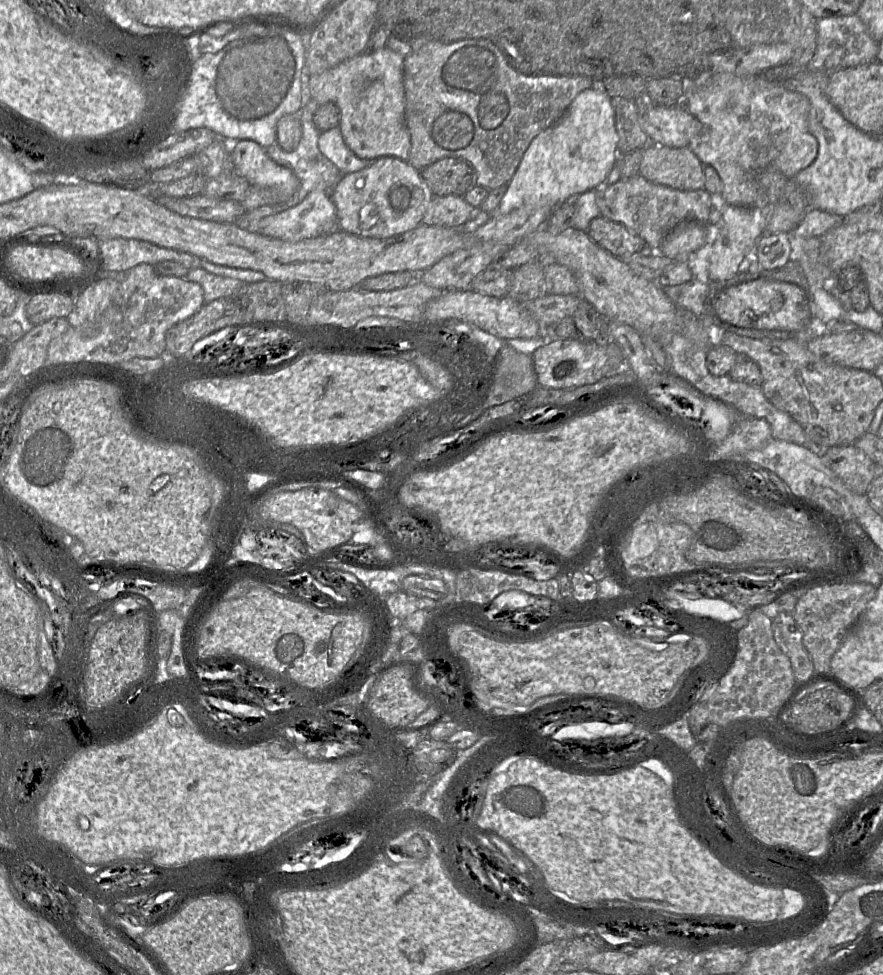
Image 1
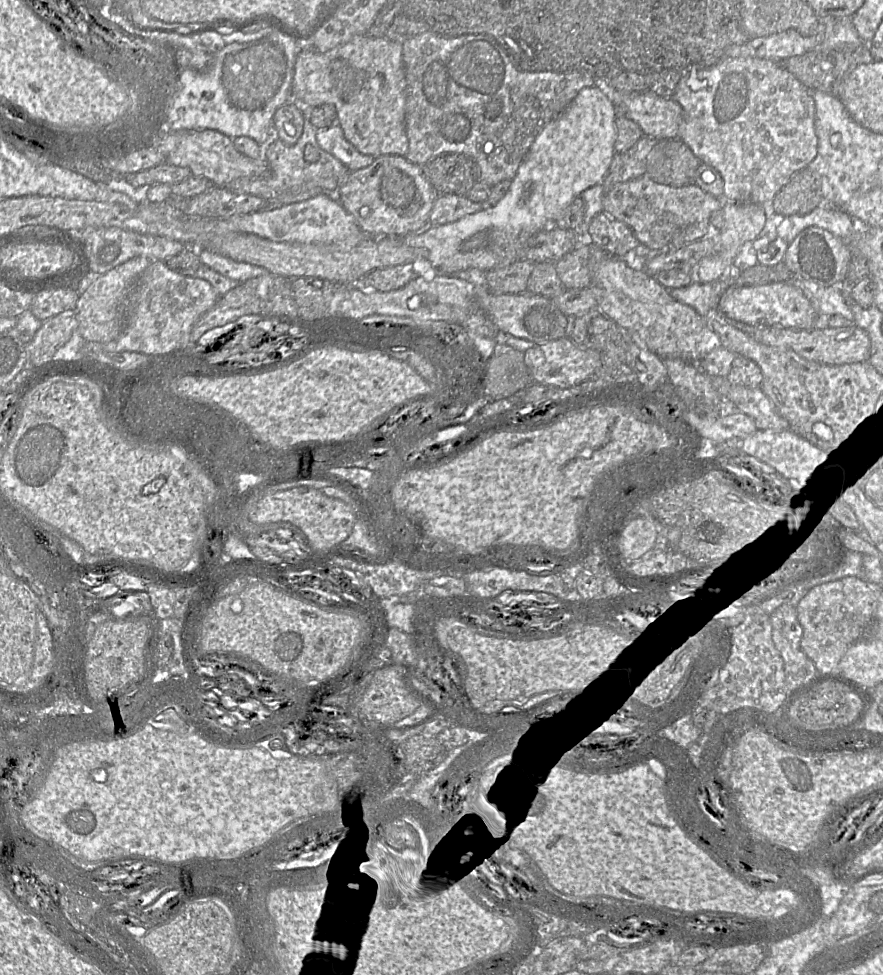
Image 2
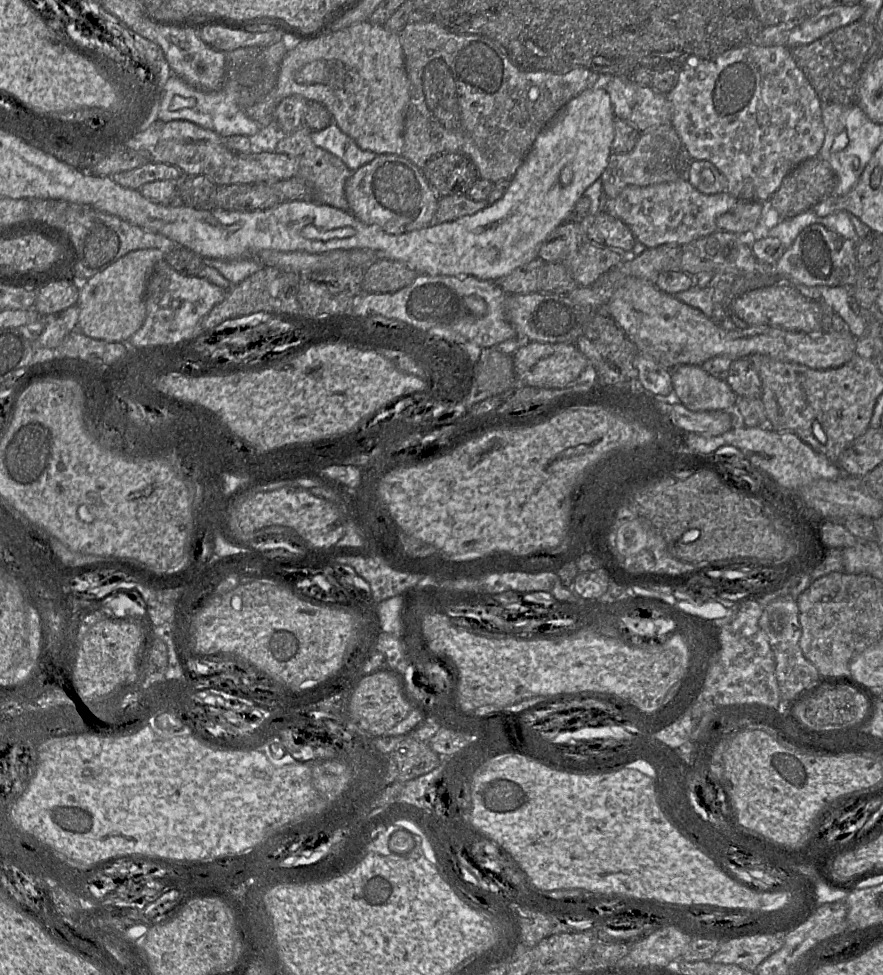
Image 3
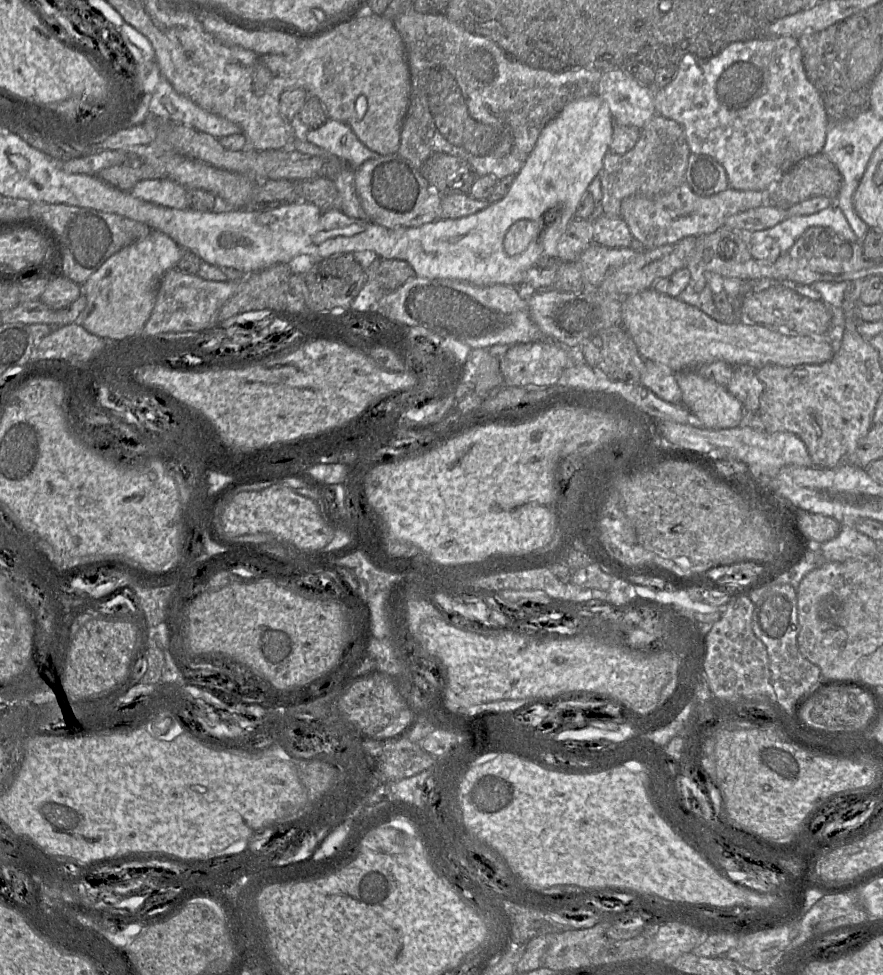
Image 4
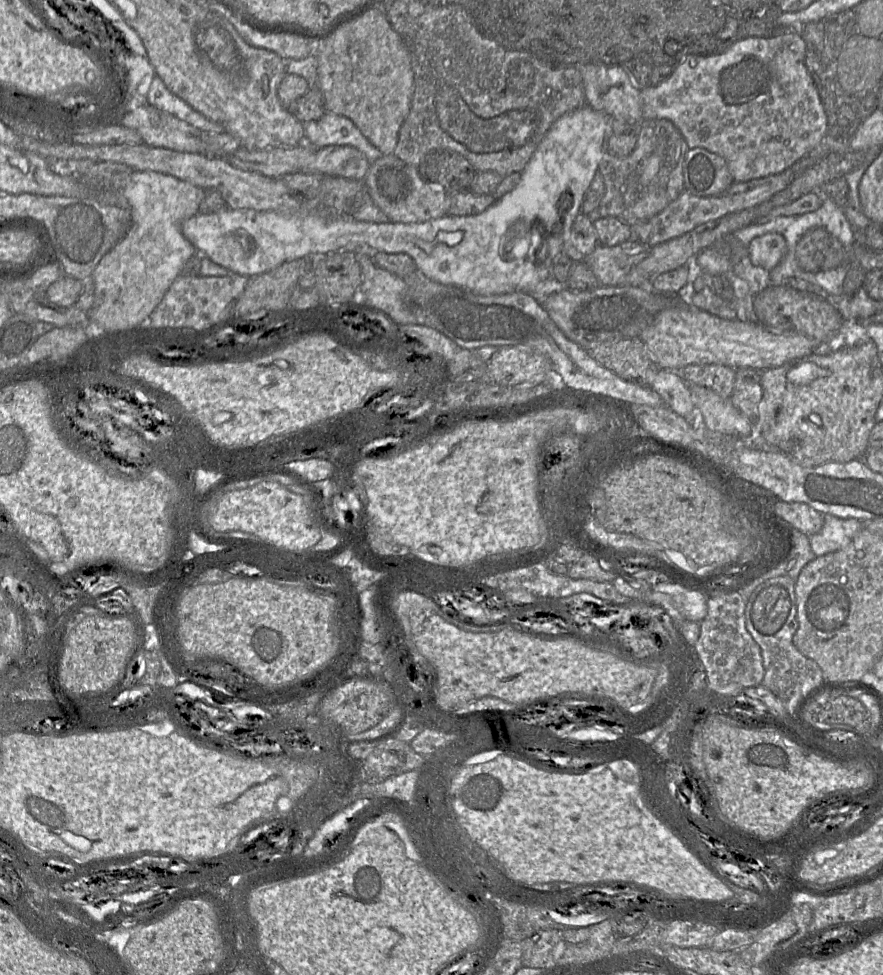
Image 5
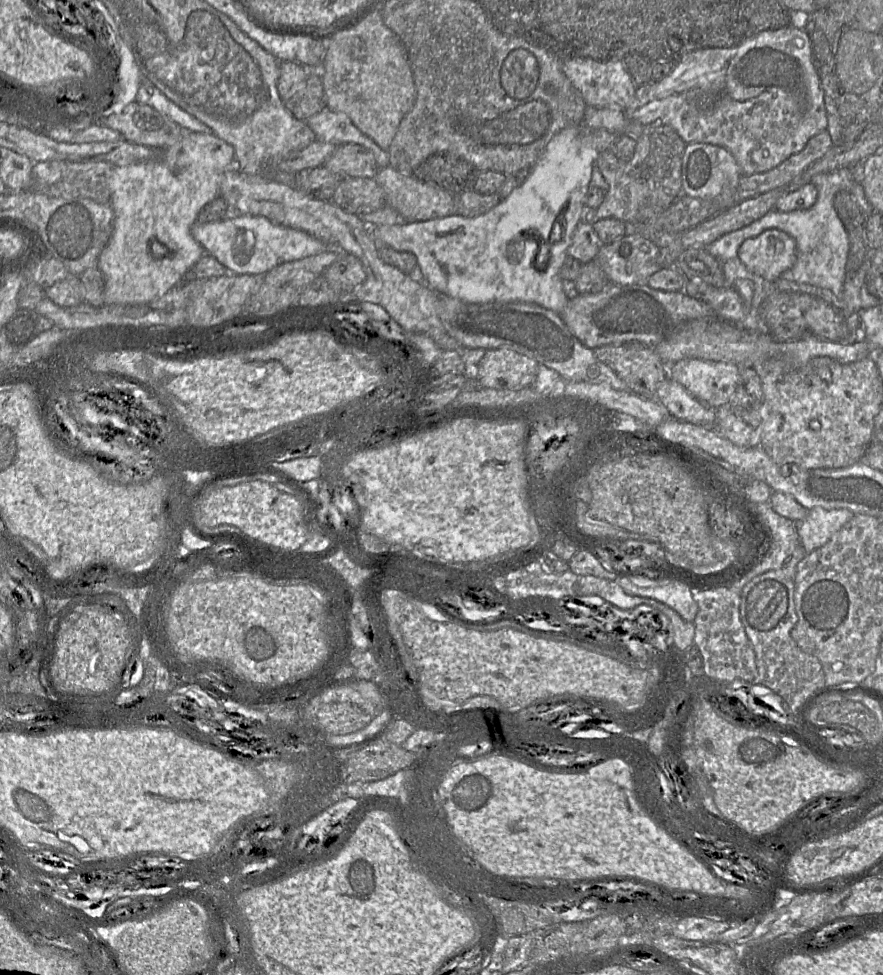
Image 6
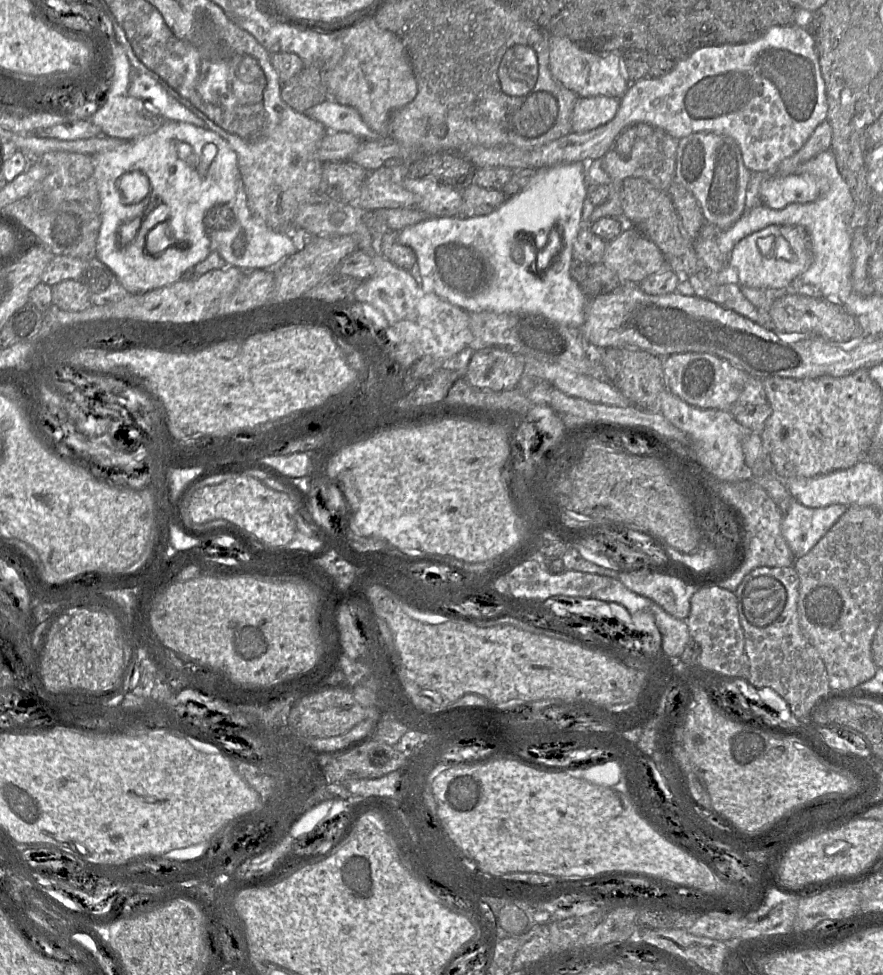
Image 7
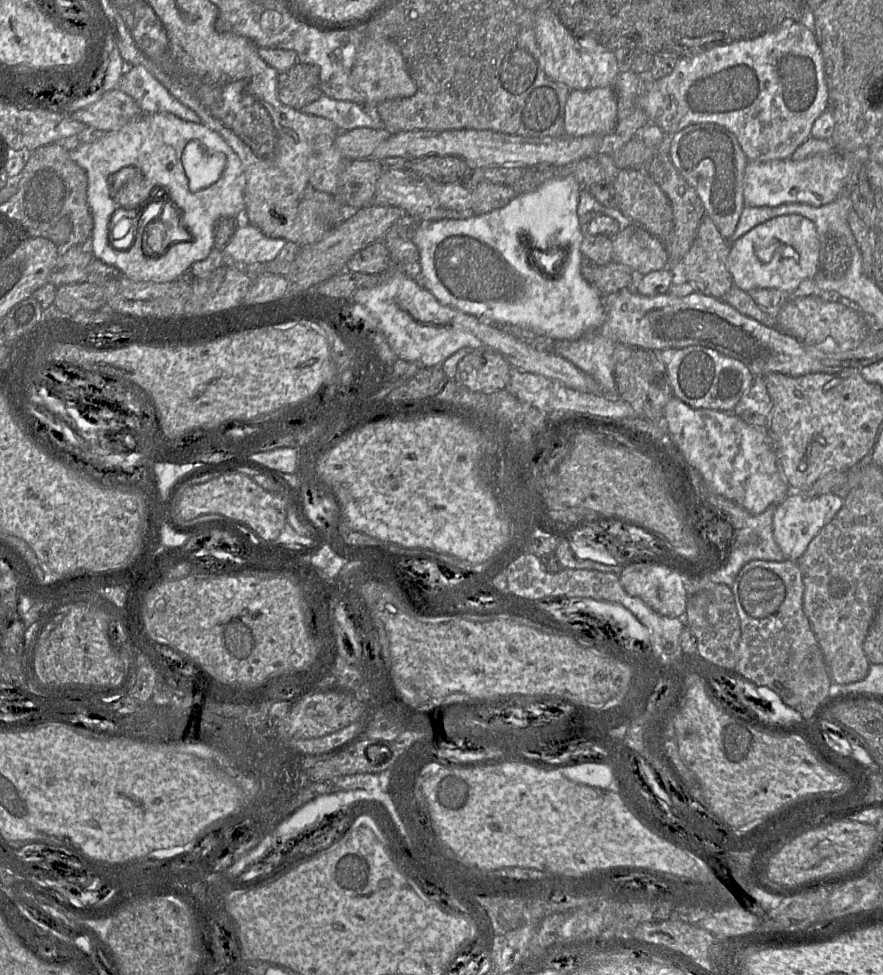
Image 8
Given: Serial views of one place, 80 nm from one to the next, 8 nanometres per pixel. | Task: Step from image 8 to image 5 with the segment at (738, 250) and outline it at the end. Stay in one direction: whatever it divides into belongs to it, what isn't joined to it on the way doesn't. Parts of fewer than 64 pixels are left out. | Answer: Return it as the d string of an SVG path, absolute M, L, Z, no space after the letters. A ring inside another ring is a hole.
M767 233L754 238L748 244L747 250L754 266L770 271L782 260L786 252L786 241L781 234Z

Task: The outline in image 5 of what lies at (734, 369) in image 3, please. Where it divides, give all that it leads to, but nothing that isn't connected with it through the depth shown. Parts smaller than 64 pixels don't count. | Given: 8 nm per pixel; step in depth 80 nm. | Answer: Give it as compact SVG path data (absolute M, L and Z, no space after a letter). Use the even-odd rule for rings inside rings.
M752 368L735 370L730 401L751 425L755 425L760 415L760 403L763 397L760 372Z

